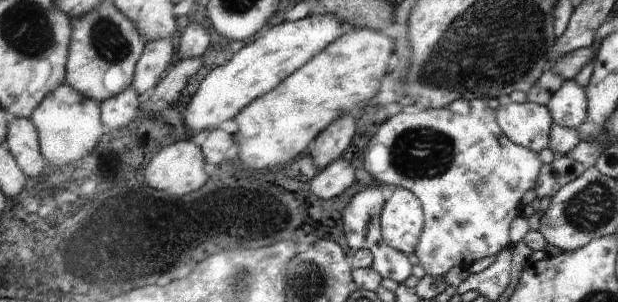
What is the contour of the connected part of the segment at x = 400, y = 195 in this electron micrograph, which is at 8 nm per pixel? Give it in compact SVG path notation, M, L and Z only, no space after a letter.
M397 189L381 213L381 233L393 249L411 255L419 249L425 233L425 207L407 189Z

